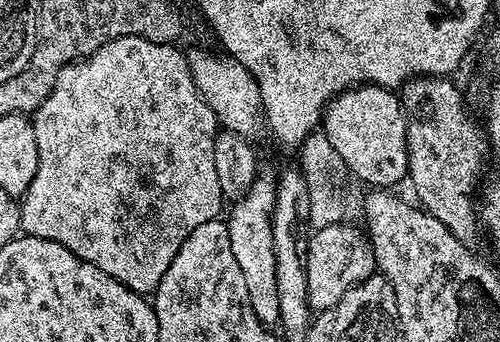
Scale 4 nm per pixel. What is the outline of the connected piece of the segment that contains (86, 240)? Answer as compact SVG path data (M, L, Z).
M118 38L97 48L97 52L93 52L88 58L70 62L56 76L53 92L49 92L49 96L33 115L37 136L37 174L33 176L33 182L19 202L23 234L32 234L61 244L81 260L101 268L101 272L113 276L130 290L144 296L150 295L161 284L161 276L165 276L169 264L173 264L173 256L177 256L177 248L185 244L185 236L189 236L193 228L220 217L219 209L225 205L221 184L217 184L217 167L213 164L213 144L221 127L213 109L205 104L194 87L188 55L177 47L178 45L169 42L157 44L144 38Z

